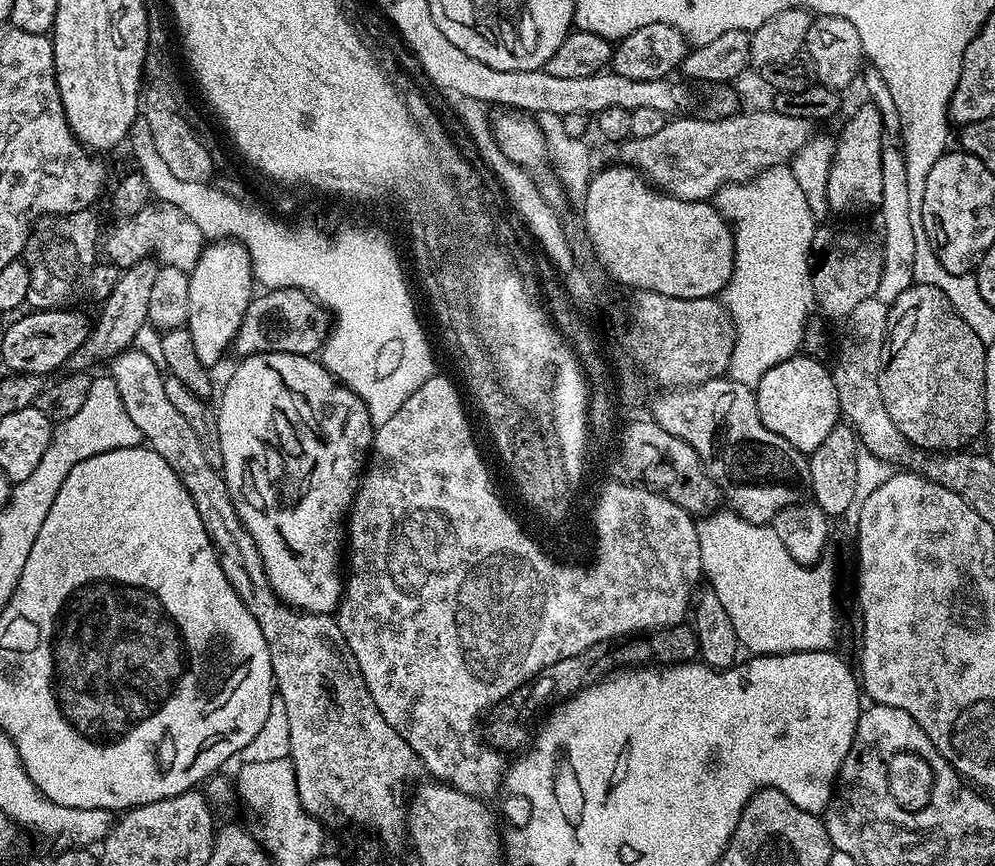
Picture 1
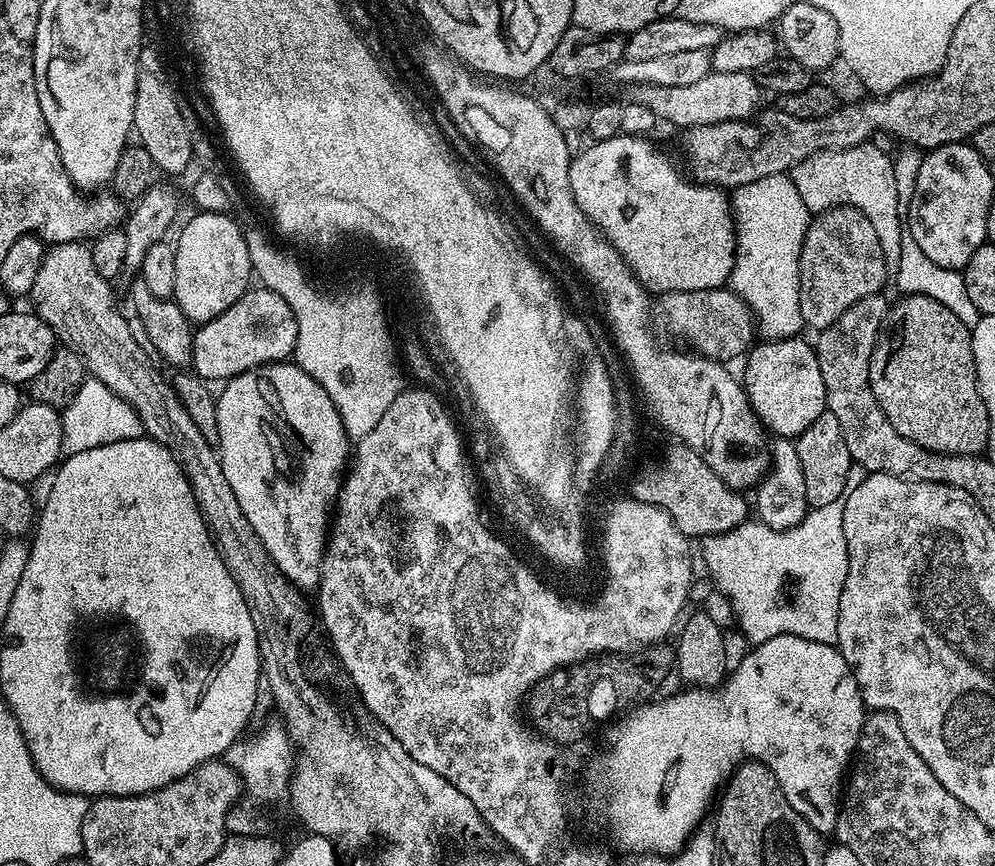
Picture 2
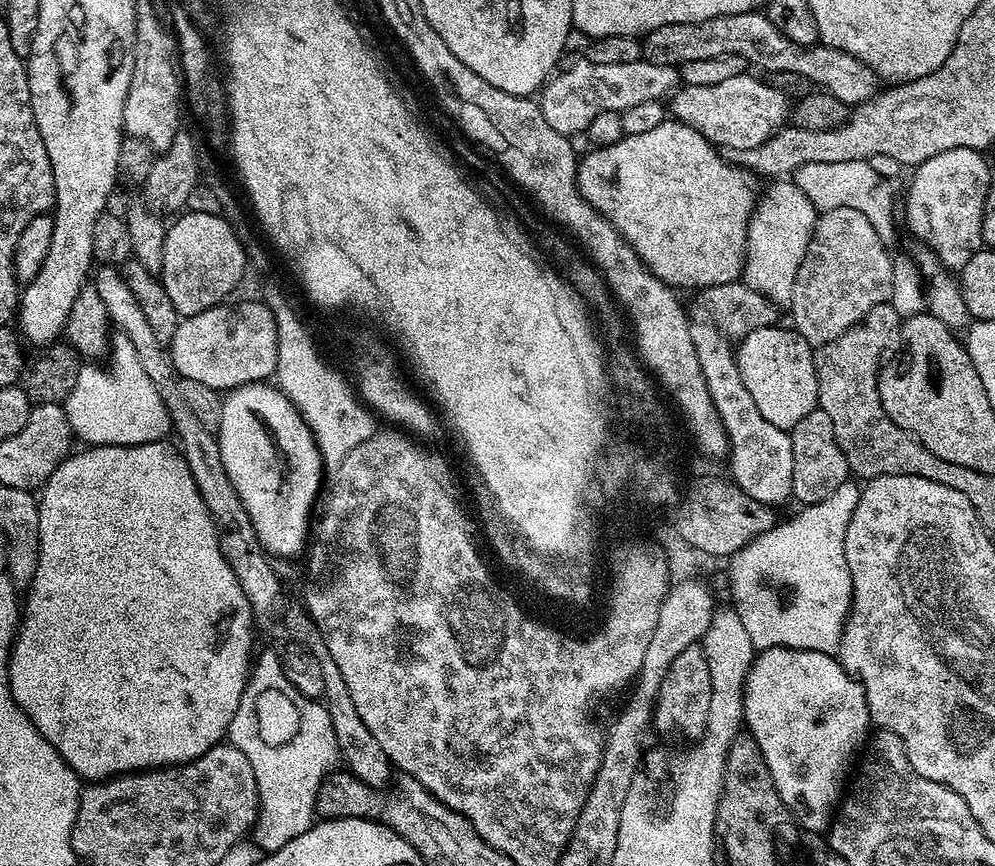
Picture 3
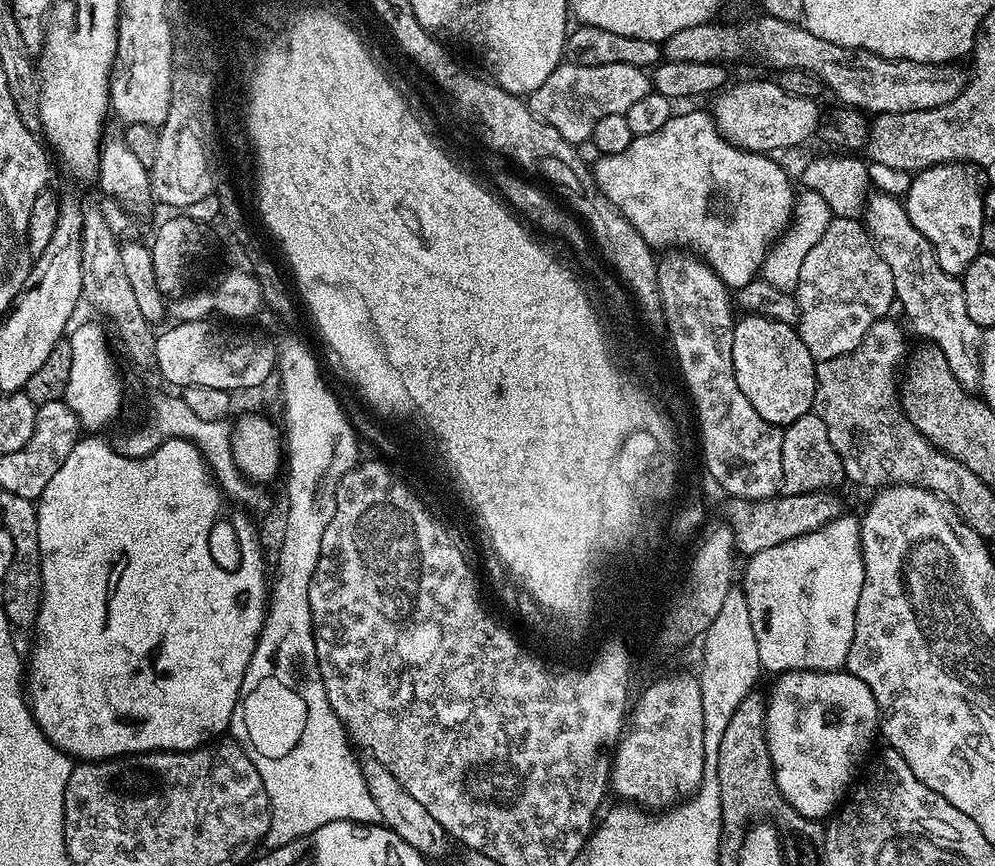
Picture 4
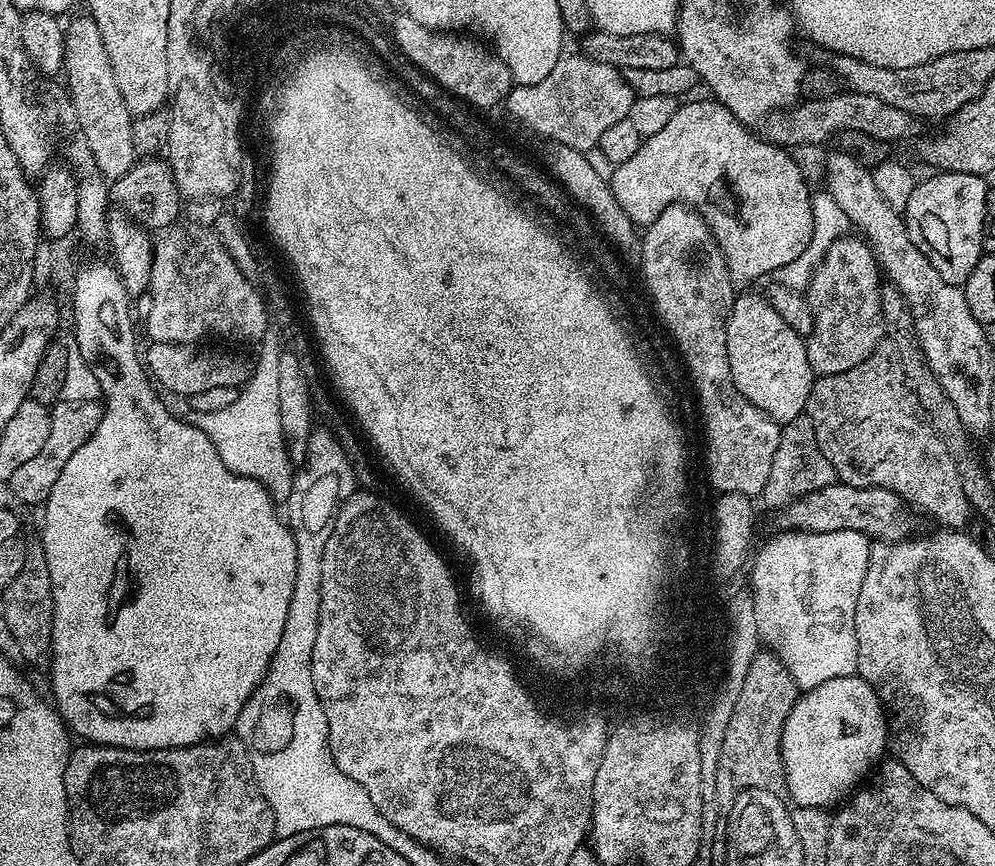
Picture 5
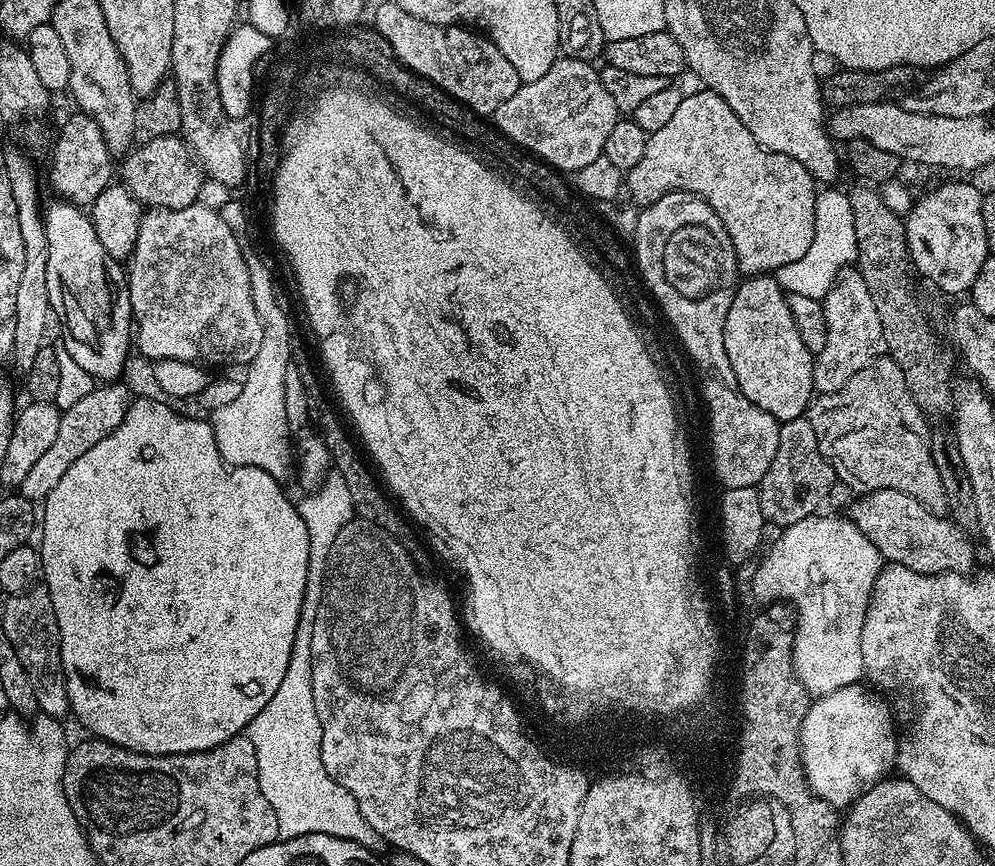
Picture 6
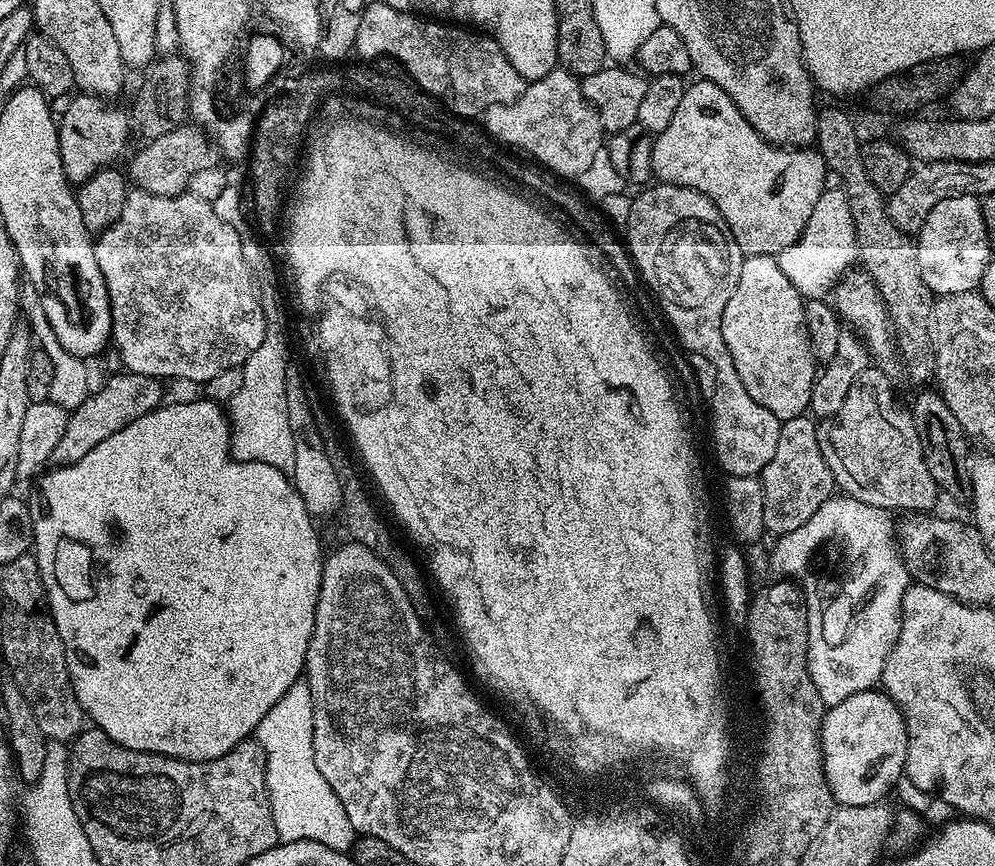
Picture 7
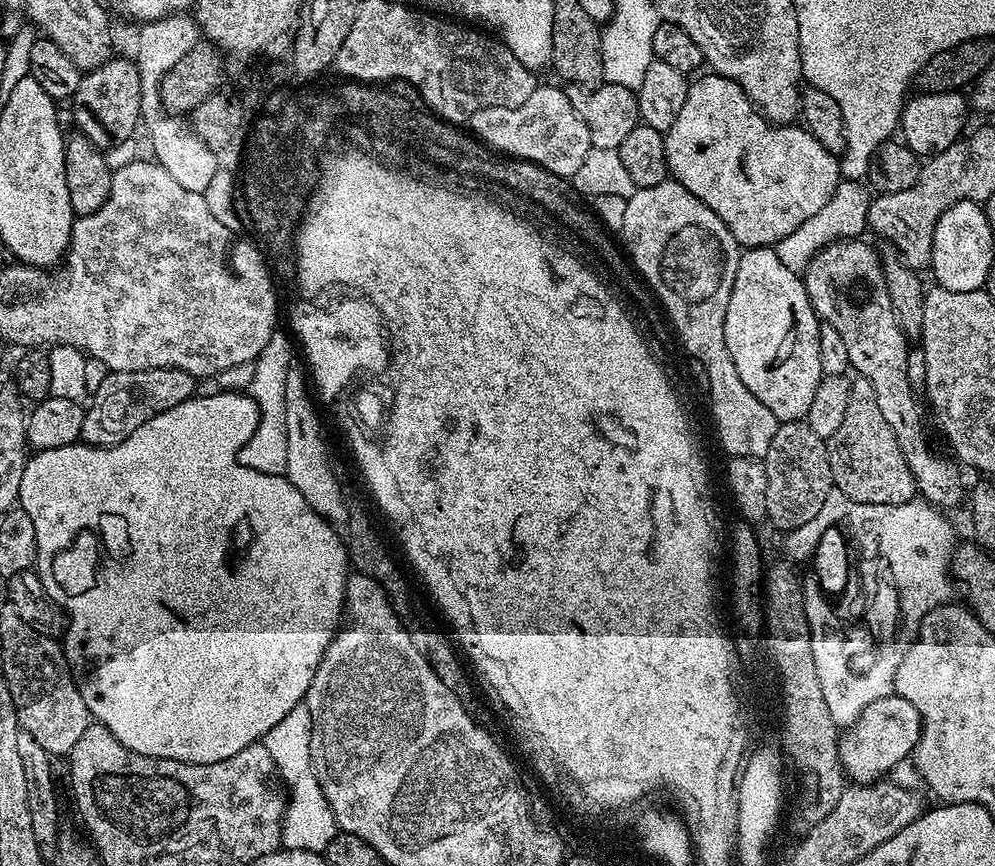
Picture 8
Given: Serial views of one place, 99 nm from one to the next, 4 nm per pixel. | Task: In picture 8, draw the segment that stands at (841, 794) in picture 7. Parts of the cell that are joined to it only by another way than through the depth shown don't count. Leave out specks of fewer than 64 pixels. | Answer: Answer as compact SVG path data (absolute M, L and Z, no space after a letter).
M893 694L872 702L840 736L840 761L845 777L860 786L883 781L891 768L909 759L913 744L919 736L919 725L914 723L918 719L914 706L910 706L910 702L901 696Z

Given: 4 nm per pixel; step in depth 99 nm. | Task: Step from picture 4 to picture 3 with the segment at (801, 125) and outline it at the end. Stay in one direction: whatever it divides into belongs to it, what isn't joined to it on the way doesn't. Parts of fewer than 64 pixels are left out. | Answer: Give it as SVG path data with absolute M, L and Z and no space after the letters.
M745 74L738 78L729 78L718 82L714 86L690 86L684 84L677 87L676 91L671 93L672 108L670 104L670 112L675 119L680 120L686 126L690 126L694 130L698 130L698 134L702 134L715 144L721 150L750 150L754 146L762 146L762 142L769 140L779 128L785 127L786 121L790 116L790 101L778 90L774 90L774 86L770 86L767 79L751 74Z

